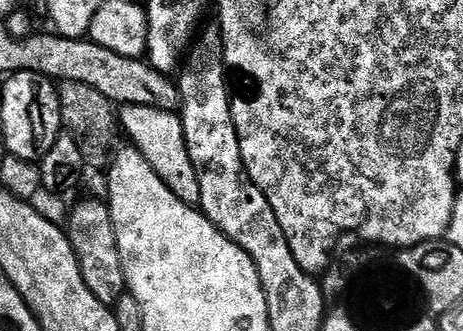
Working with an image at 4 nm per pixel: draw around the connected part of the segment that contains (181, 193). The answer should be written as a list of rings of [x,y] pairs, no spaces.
[[[129,105],[119,110],[118,121],[122,129],[128,132],[127,140],[135,145],[138,152],[148,160],[150,167],[160,176],[170,192],[174,193],[179,201],[185,201],[187,205],[195,206],[200,200],[199,179],[196,177],[195,168],[188,157],[181,118],[172,111],[151,109],[141,105]]]

